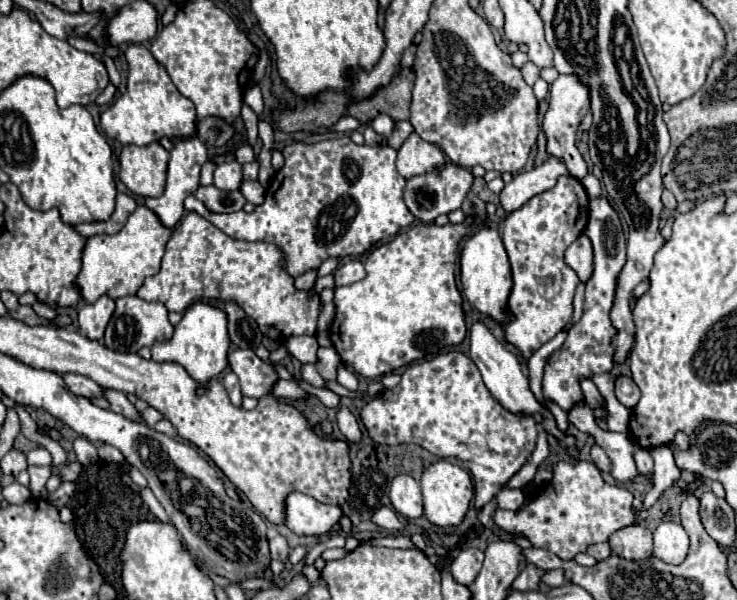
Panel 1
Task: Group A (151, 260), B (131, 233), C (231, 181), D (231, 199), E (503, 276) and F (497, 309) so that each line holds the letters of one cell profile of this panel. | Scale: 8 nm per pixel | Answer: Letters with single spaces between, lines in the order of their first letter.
A B
C
D
E F

